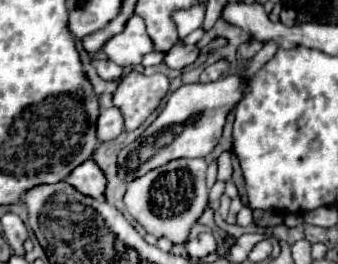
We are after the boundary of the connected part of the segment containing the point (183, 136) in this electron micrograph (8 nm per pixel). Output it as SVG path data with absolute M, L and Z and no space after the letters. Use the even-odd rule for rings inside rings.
M240 74L224 76L210 84L186 84L172 92L164 110L158 118L138 136L132 144L118 154L118 178L132 182L142 174L164 166L176 158L204 158L208 156L222 136L226 114L244 96L244 84L240 84Z

